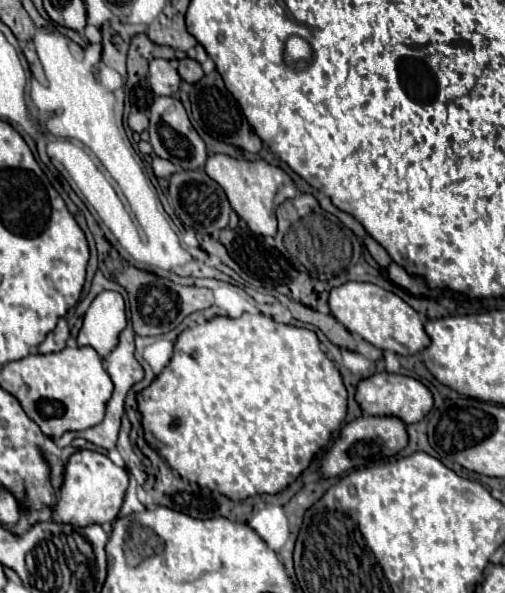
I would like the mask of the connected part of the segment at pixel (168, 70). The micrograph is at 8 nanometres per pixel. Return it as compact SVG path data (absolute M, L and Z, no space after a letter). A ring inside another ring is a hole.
M153 59L149 65L149 85L155 95L173 95L177 93L181 77L177 69L165 59Z

